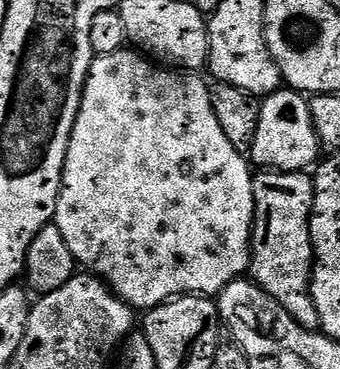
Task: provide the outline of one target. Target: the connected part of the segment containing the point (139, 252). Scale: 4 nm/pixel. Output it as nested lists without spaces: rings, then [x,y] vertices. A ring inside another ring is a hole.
[[[125,47],[117,53],[101,53],[93,56],[92,66],[84,84],[84,94],[80,100],[80,110],[70,135],[70,147],[64,164],[64,186],[60,188],[60,198],[54,223],[70,246],[77,266],[100,278],[113,293],[119,295],[133,310],[147,311],[175,301],[178,297],[199,295],[215,298],[230,283],[241,280],[249,272],[252,263],[252,224],[256,214],[256,196],[252,186],[253,166],[245,154],[239,153],[226,139],[226,134],[214,115],[210,103],[209,82],[192,71],[181,71],[175,67],[165,67],[149,59],[143,52]]]

